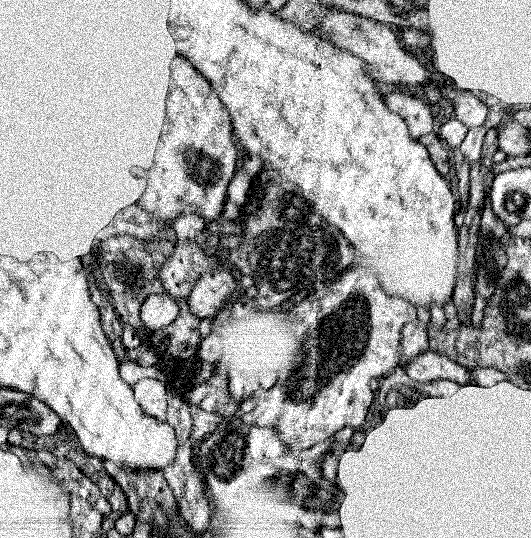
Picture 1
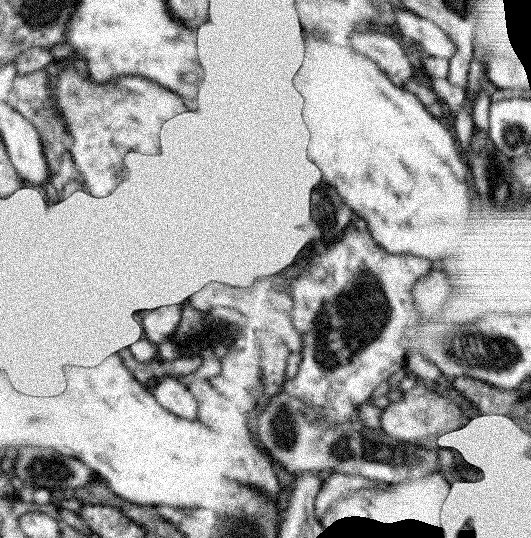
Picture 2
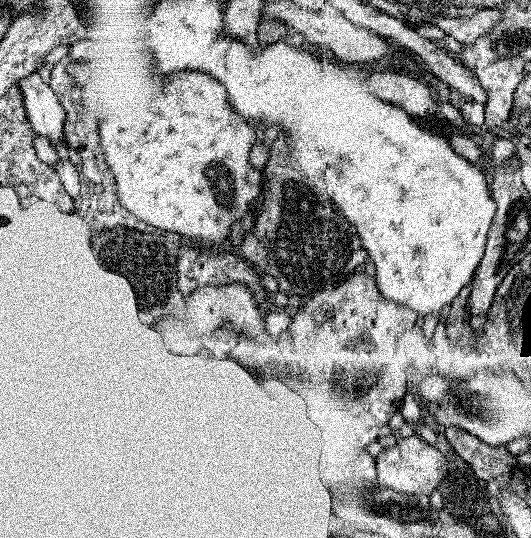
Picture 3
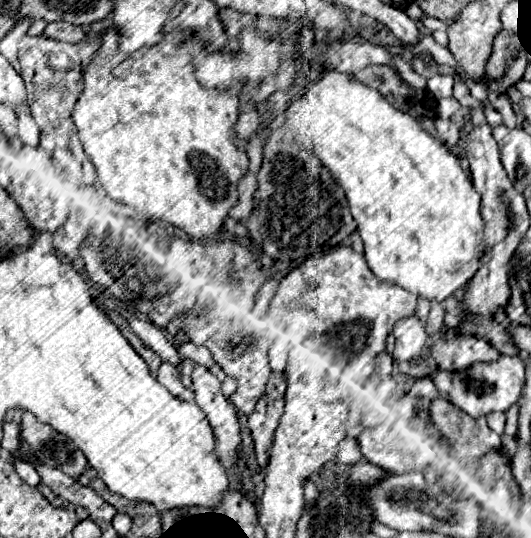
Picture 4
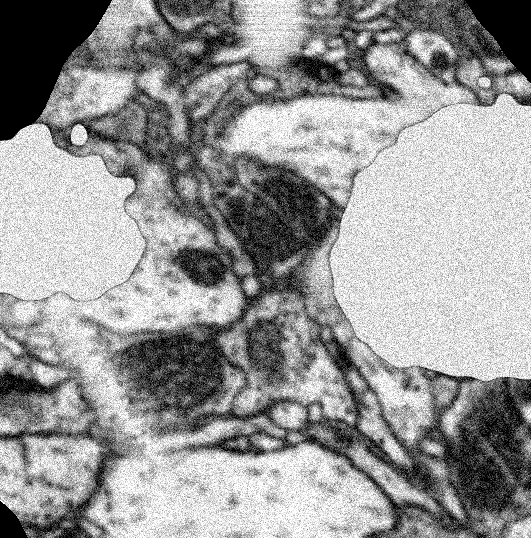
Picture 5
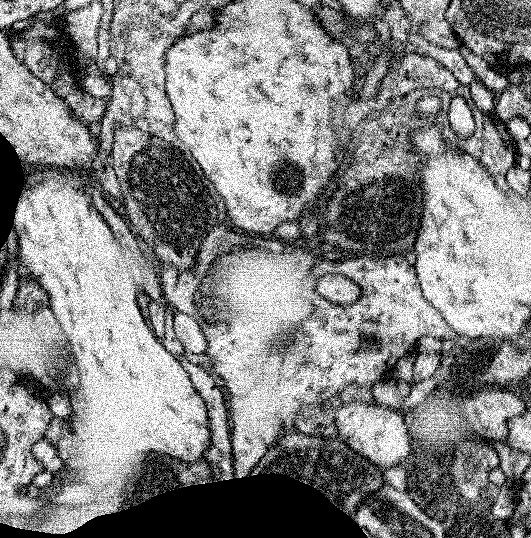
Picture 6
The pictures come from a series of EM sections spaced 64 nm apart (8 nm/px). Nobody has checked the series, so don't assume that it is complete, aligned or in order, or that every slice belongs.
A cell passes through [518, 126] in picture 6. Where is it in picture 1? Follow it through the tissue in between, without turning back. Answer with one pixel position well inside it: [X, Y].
[454, 134]

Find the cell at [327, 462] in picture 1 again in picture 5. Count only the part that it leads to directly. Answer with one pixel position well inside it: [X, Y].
[445, 388]

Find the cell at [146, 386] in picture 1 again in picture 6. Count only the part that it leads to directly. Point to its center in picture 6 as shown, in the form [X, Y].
[157, 312]

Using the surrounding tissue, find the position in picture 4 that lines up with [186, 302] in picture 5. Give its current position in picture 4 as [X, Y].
[177, 200]

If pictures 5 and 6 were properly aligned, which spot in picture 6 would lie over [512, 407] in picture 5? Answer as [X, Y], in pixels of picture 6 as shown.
[348, 497]

